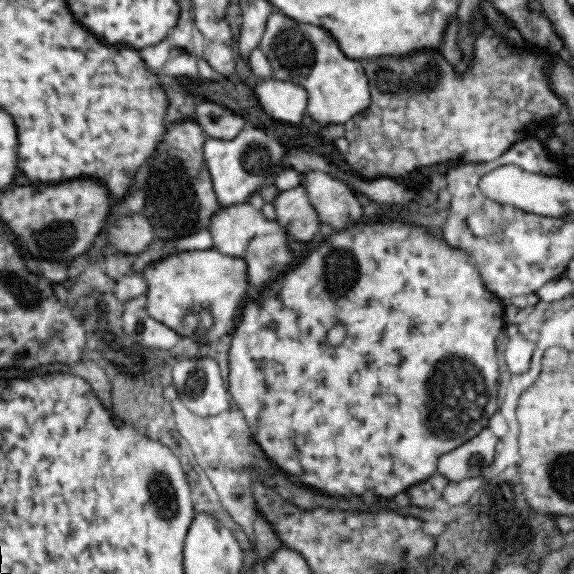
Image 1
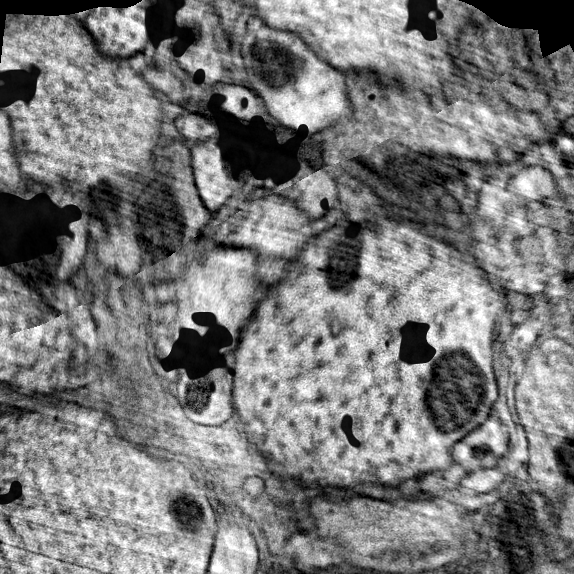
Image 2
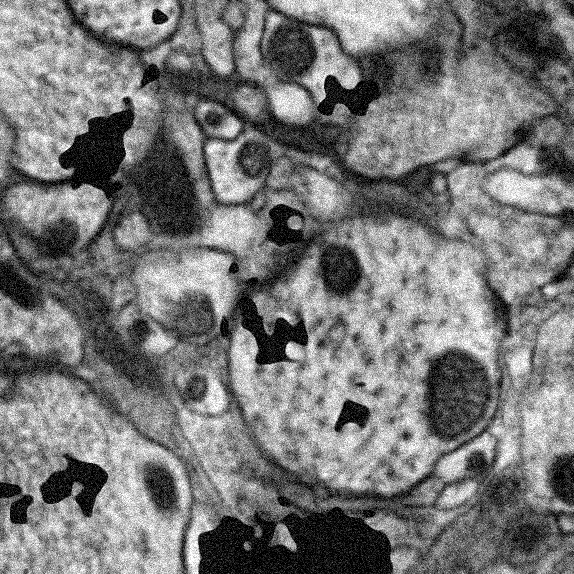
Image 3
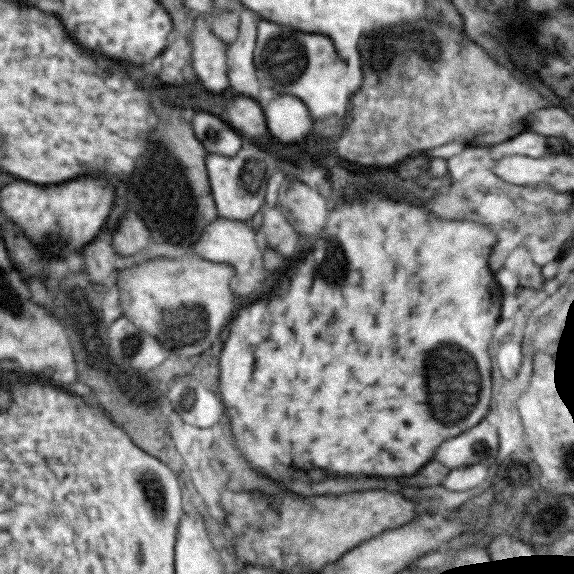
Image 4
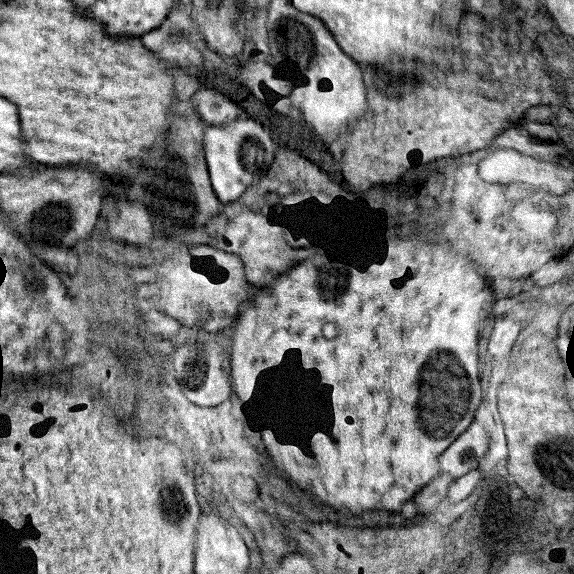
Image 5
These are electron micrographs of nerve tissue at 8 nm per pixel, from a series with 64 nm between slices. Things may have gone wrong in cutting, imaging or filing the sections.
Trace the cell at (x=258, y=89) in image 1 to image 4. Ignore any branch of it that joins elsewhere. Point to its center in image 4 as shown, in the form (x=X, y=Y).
(x=288, y=119)

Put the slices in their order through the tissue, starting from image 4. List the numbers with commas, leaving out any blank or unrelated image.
4, 3, 1, 5, 2

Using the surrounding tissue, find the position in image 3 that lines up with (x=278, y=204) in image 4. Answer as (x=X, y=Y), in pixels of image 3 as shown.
(x=281, y=187)

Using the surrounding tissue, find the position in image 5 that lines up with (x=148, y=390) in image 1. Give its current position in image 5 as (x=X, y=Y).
(x=154, y=385)

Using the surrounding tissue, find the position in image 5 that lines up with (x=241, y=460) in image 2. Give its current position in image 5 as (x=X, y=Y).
(x=234, y=452)

